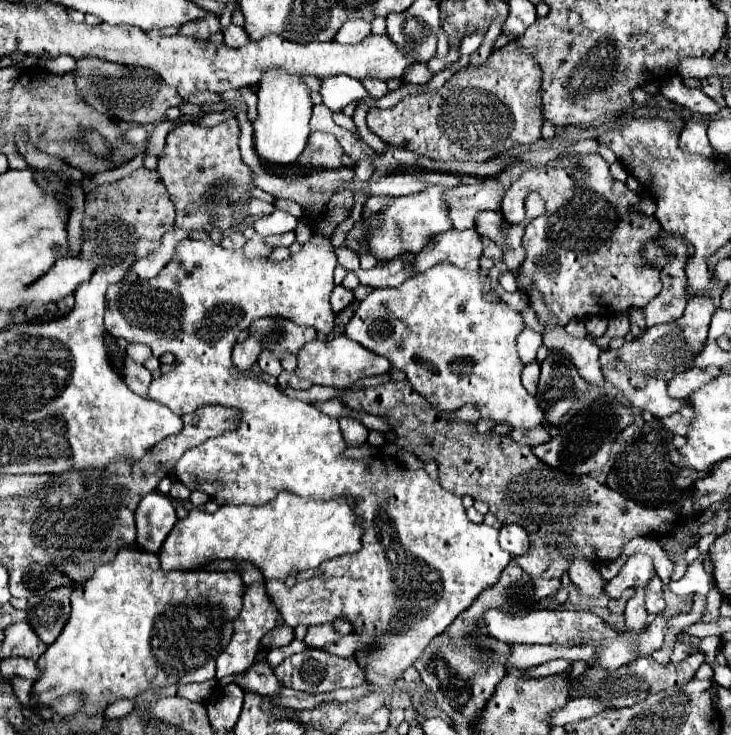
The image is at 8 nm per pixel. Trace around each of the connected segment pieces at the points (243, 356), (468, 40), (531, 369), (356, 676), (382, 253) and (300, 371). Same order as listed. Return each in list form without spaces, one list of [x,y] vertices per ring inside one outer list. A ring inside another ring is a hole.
[[[248,338],[244,342],[238,342],[232,350],[232,360],[234,360],[234,366],[240,368],[240,370],[250,370],[254,366],[254,362],[258,360],[258,354],[260,354],[260,342],[256,338]]]
[[[474,33],[470,36],[466,36],[463,38],[460,44],[460,57],[462,56],[468,56],[468,62],[470,56],[478,50],[478,47],[480,47],[480,44],[482,44],[484,40],[484,34],[477,34]]]
[[[528,364],[522,370],[522,384],[530,394],[536,394],[538,388],[538,378],[540,378],[540,364]]]
[[[306,648],[304,652],[286,658],[274,672],[284,686],[290,686],[294,690],[312,692],[312,694],[330,692],[330,690],[336,690],[336,688],[352,688],[352,686],[364,684],[362,670],[352,658],[340,658],[340,656],[334,656],[326,650],[312,650],[312,648]]]
[[[432,186],[424,192],[390,200],[382,208],[382,214],[384,214],[382,230],[374,232],[368,240],[368,244],[374,250],[376,258],[378,260],[390,260],[390,258],[400,256],[404,252],[420,252],[434,234],[450,230],[452,224],[448,220],[448,206],[444,204],[442,196],[444,196],[444,188]]]
[[[344,334],[334,336],[330,340],[314,340],[308,342],[300,352],[298,352],[298,366],[296,366],[296,376],[298,378],[306,378],[312,384],[320,384],[320,386],[336,386],[336,388],[346,388],[350,384],[354,384],[360,378],[366,376],[378,376],[390,370],[390,362],[384,356],[378,356],[370,350],[366,350],[364,346],[360,346],[358,342],[346,338]]]

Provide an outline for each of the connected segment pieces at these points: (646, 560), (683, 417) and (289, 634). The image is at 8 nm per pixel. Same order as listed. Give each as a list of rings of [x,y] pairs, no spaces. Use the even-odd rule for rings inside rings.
[[[632,554],[628,562],[622,566],[620,574],[606,584],[604,594],[610,600],[618,600],[626,588],[644,586],[652,578],[652,574],[654,574],[652,558],[646,554]]]
[[[684,406],[680,412],[676,412],[676,414],[668,416],[668,418],[662,418],[662,424],[664,424],[672,434],[686,436],[686,434],[688,434],[688,426],[692,424],[692,418],[694,418],[692,406]]]
[[[278,626],[274,630],[270,630],[268,634],[264,634],[264,638],[260,640],[260,650],[272,650],[272,648],[282,648],[288,646],[294,640],[294,630],[290,626]]]

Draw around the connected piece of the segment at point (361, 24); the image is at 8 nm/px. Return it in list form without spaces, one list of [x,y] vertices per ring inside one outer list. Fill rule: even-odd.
[[[350,20],[350,22],[344,22],[344,26],[338,30],[338,34],[334,36],[334,42],[358,44],[366,36],[370,36],[370,22],[366,22],[366,20]]]

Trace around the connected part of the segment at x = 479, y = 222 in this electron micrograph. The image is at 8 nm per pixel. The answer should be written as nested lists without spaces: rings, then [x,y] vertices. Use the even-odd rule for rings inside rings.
[[[482,210],[480,214],[476,214],[476,230],[482,236],[488,236],[490,240],[498,242],[500,248],[508,248],[506,244],[506,236],[504,236],[504,228],[502,228],[502,214],[500,212],[490,212],[490,210]]]

